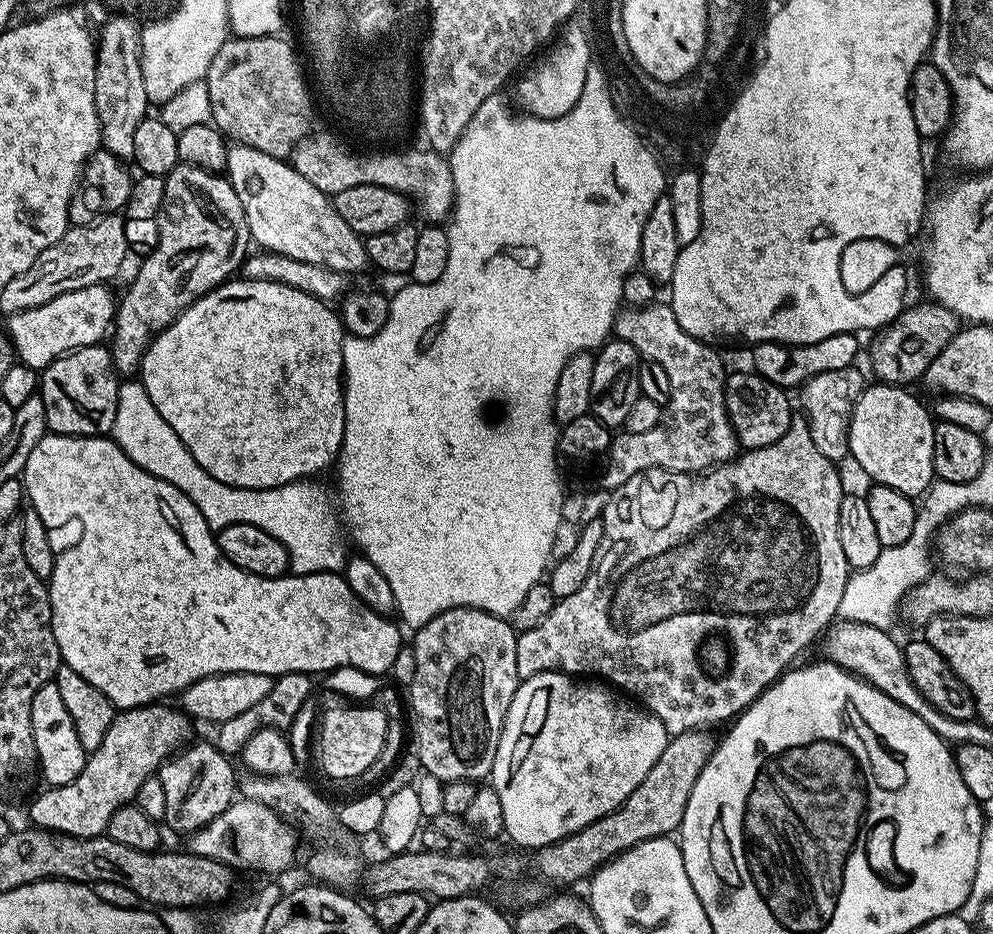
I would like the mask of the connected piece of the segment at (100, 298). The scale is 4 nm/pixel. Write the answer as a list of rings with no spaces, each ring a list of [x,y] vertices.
[[[107,283],[86,286],[82,290],[70,290],[70,294],[58,294],[42,306],[11,313],[7,317],[6,336],[11,341],[19,363],[37,370],[49,368],[59,356],[86,346],[100,344],[109,335],[114,324],[117,297]]]

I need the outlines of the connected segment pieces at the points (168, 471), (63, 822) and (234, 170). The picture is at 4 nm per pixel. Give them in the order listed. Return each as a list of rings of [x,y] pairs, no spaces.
[[[128,378],[121,383],[118,390],[118,410],[114,414],[114,426],[110,436],[116,444],[142,470],[162,478],[178,486],[194,506],[198,506],[198,514],[206,518],[213,530],[226,526],[234,526],[238,522],[246,522],[250,526],[258,526],[266,530],[288,551],[289,569],[297,576],[305,576],[311,572],[340,572],[346,563],[344,556],[344,540],[340,537],[340,520],[336,517],[336,508],[322,485],[311,479],[296,480],[286,486],[274,486],[266,490],[250,490],[226,486],[226,482],[218,482],[218,478],[210,478],[198,462],[194,462],[194,454],[186,450],[182,438],[174,434],[174,426],[158,414],[154,402],[150,402],[150,394],[140,384],[139,379]]]
[[[168,702],[147,704],[141,708],[117,711],[102,746],[88,753],[82,774],[74,782],[57,788],[45,787],[41,796],[32,800],[28,808],[31,827],[45,828],[48,832],[66,834],[74,838],[94,838],[108,831],[110,814],[137,799],[140,787],[155,777],[165,760],[176,755],[193,739],[194,721],[187,712]]]
[[[233,143],[228,150],[226,175],[234,186],[234,194],[238,194],[238,202],[242,202],[249,237],[255,243],[257,240],[260,243],[257,245],[263,251],[286,254],[298,262],[314,262],[314,266],[326,266],[345,274],[360,272],[364,267],[369,267],[364,237],[346,226],[326,193],[318,190],[318,186],[314,186],[308,179],[302,178],[302,174],[298,174],[298,170],[294,170],[287,159],[279,160],[270,154],[262,154],[262,150],[254,150],[254,146]]]

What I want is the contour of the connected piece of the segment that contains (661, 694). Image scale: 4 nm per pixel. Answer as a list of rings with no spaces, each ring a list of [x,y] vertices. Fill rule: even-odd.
[[[793,415],[790,426],[778,442],[745,451],[739,459],[730,460],[719,468],[703,474],[691,472],[671,472],[661,468],[651,468],[634,474],[630,482],[618,486],[609,495],[604,507],[602,542],[590,570],[590,578],[582,582],[582,590],[570,594],[570,598],[557,600],[554,610],[546,614],[545,620],[534,630],[526,630],[516,637],[516,657],[521,680],[528,680],[543,672],[567,672],[584,678],[599,678],[615,686],[621,693],[635,698],[649,712],[654,713],[666,726],[669,737],[683,732],[707,729],[708,724],[731,721],[748,708],[770,685],[784,675],[789,666],[837,619],[842,592],[846,589],[850,569],[842,542],[838,539],[838,510],[846,488],[840,481],[837,465],[826,454],[821,454],[814,438],[810,438],[810,426],[803,415]],[[713,634],[726,638],[730,649],[730,663],[725,672],[707,672],[700,662],[700,645]]]

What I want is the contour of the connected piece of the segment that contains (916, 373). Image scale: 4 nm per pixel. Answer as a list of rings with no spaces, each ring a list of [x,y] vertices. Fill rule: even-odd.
[[[927,303],[916,304],[913,308],[912,305],[905,307],[896,321],[875,337],[877,340],[872,344],[872,372],[879,383],[912,386],[915,380],[923,381],[930,362],[942,354],[944,347],[960,331],[962,321],[959,316],[941,304]]]

